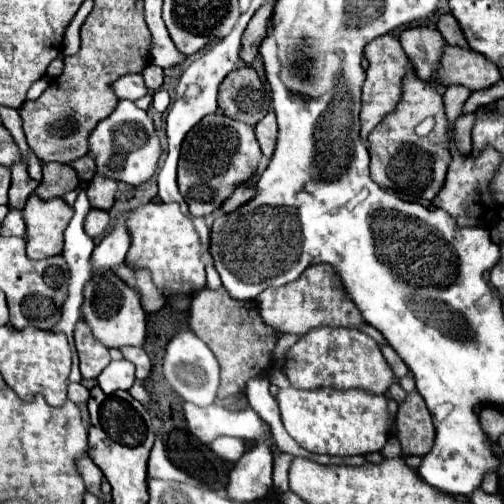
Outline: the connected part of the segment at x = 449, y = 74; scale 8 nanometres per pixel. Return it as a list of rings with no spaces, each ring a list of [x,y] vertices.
[[[445,46],[441,68],[437,72],[437,84],[461,84],[469,90],[483,90],[493,86],[501,80],[499,68],[489,62],[485,56],[457,48],[457,46]]]

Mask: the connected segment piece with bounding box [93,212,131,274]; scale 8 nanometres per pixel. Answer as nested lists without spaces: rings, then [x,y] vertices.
[[[129,212],[123,214],[111,234],[107,234],[99,246],[93,250],[93,274],[105,274],[111,272],[115,266],[125,262],[127,250],[129,250],[129,232],[125,226]]]

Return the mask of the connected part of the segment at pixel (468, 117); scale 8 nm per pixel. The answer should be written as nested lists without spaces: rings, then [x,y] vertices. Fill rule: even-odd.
[[[465,114],[461,118],[457,118],[455,122],[455,146],[461,152],[461,156],[469,156],[471,154],[471,128],[475,122],[475,114]]]

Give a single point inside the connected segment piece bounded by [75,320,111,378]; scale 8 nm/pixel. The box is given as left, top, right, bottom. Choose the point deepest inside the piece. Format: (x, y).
(93, 357)

